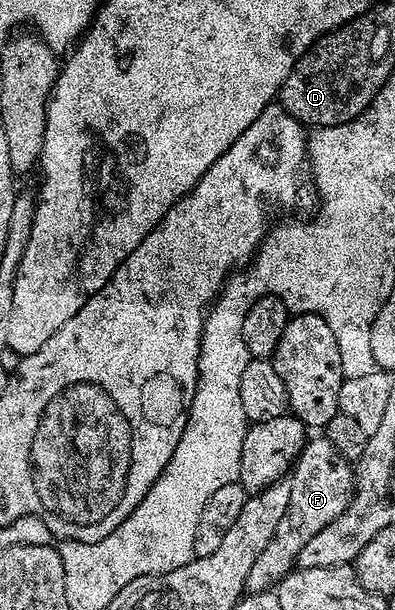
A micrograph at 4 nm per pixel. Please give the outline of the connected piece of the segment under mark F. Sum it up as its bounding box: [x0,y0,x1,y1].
[244,436,356,593]

